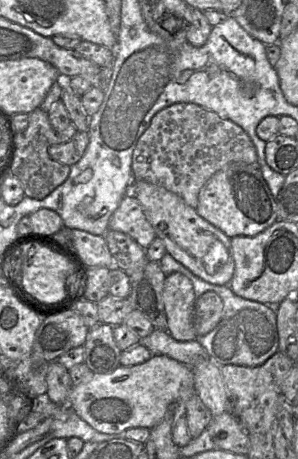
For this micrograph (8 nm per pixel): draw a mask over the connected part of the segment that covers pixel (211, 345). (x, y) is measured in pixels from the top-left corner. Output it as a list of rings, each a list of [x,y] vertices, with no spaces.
[[[169,253],[162,257],[159,265],[166,276],[174,272],[186,276],[192,283],[196,299],[208,291],[215,292],[222,299],[223,311],[219,323],[209,333],[196,338],[216,364],[255,367],[265,363],[278,351],[279,339],[275,306],[241,298],[233,293],[229,285],[214,285],[205,282],[177,262]]]

